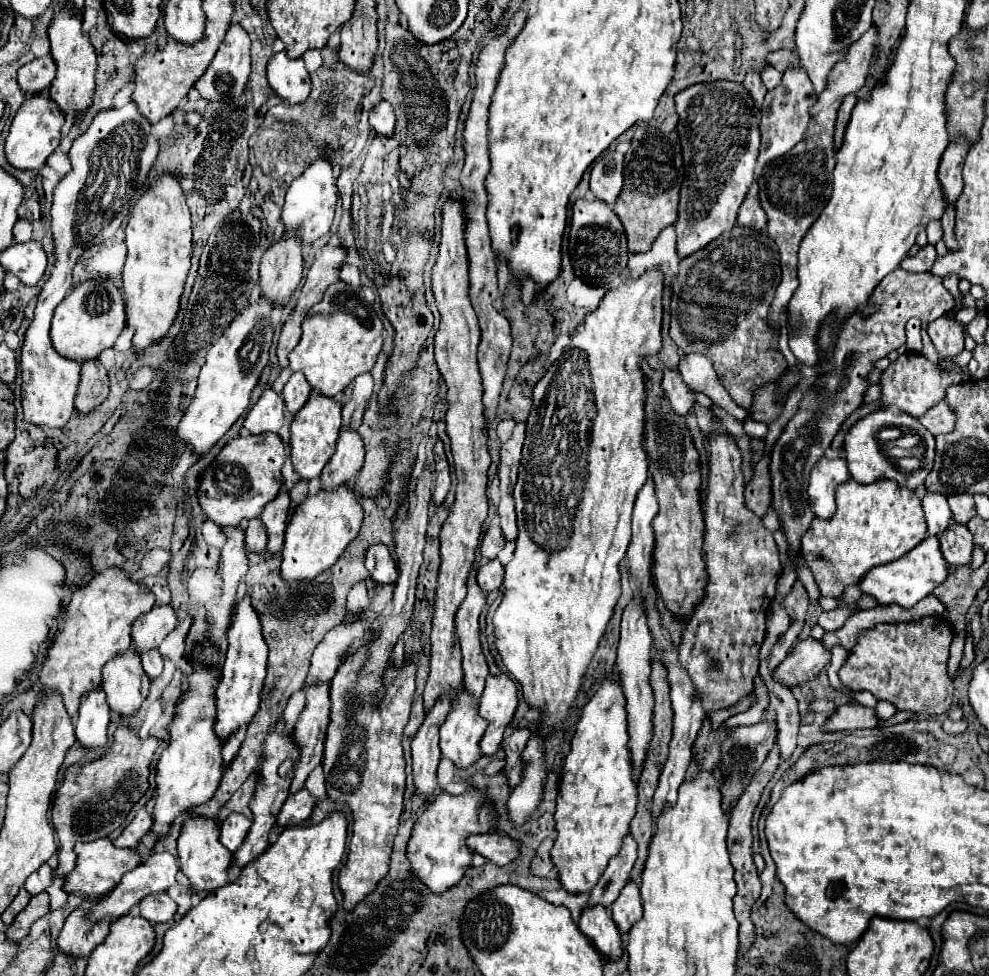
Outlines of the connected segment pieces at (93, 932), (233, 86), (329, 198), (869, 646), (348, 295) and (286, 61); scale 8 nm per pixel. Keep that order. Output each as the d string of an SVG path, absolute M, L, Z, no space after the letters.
M82 902L82 906L78 906L66 918L66 924L56 940L58 952L72 960L88 956L108 936L110 922L100 922L100 926L90 926L90 922L82 922L82 914L86 914L90 906L90 902Z
M232 22L224 42L218 48L216 58L208 66L206 74L196 82L196 90L200 92L200 96L204 100L210 100L210 102L214 102L214 100L236 100L246 90L248 78L250 78L250 38L238 22Z
M316 160L306 168L302 176L298 176L292 186L286 192L286 202L282 208L282 224L284 230L296 230L304 244L312 244L324 234L328 234L332 220L334 220L334 208L338 202L338 190L336 180L332 176L332 166L326 160Z
M922 618L906 624L878 624L872 630L866 630L858 636L856 646L848 652L846 662L842 664L838 676L840 682L850 692L872 692L878 700L888 700L896 704L898 710L912 710L916 714L944 716L954 702L954 680L948 674L952 628L942 618Z
M346 282L332 284L302 322L302 340L288 356L290 368L294 372L302 370L312 388L334 398L358 374L374 368L378 352L382 350L382 330L382 320L372 304L366 302L362 288L354 288Z
M286 50L268 62L268 82L274 92L288 104L300 104L310 94L310 74L302 58L288 58Z

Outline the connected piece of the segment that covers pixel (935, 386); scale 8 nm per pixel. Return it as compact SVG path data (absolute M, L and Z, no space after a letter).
M904 352L898 356L896 362L892 362L886 370L882 370L880 374L880 402L882 406L898 406L902 412L920 418L928 408L932 408L936 402L940 402L946 394L946 388L952 384L958 384L962 378L962 372L954 372L954 374L940 374L938 372L938 364L932 364L926 356L922 354L914 354L914 352Z

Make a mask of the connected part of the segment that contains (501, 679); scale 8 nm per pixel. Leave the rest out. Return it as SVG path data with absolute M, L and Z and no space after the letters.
M506 674L490 676L480 698L480 716L488 720L488 728L480 742L482 754L492 756L498 752L504 730L512 722L516 706L518 706L516 684Z

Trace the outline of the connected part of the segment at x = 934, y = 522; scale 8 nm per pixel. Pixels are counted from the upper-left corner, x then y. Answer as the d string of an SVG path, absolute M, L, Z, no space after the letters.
M926 492L922 496L922 508L924 508L924 516L926 516L926 524L928 524L928 534L942 534L942 530L946 530L952 522L952 514L946 502L946 496L938 494L938 492Z

